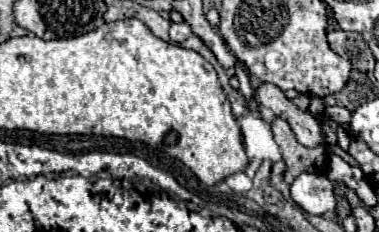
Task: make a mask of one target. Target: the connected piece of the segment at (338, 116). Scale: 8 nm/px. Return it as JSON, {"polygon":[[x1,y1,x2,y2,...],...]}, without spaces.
{"polygon":[[328,106,326,116,332,118,334,122,338,122,338,124,348,124,350,118,352,118,352,112,346,106]]}

